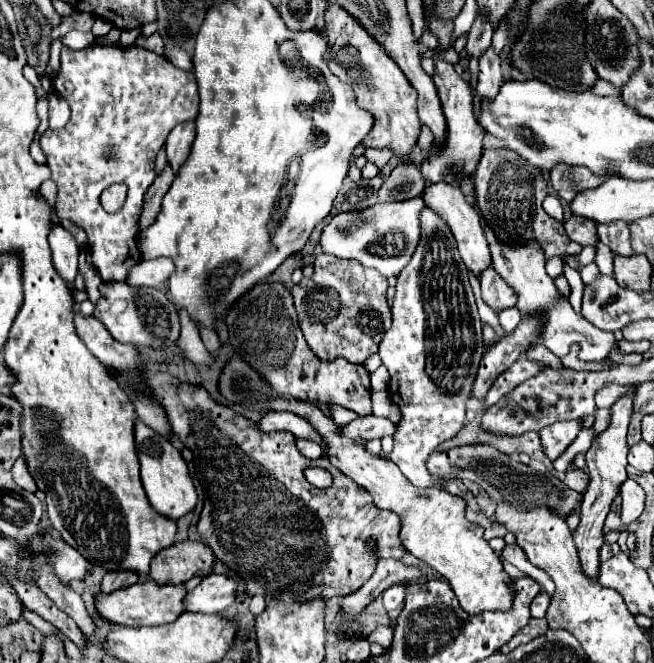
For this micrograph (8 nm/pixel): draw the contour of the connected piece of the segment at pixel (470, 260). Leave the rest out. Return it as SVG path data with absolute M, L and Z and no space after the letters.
M434 183L434 185L428 185L424 189L424 203L430 203L430 207L434 207L434 211L438 211L438 215L442 215L446 219L446 223L450 223L450 229L458 241L458 249L460 249L460 255L462 255L462 261L466 263L466 267L476 275L480 277L484 269L492 267L492 257L490 257L490 247L488 247L488 241L486 241L486 235L484 235L484 229L480 225L480 215L476 213L474 207L470 207L470 203L466 201L464 193L454 187L454 185L448 185L448 183Z

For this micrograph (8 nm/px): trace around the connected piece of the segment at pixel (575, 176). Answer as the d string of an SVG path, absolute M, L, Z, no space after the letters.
M558 163L550 169L550 183L554 187L554 191L566 201L570 203L570 199L574 199L574 195L578 191L584 189L592 189L598 187L602 183L602 177L594 175L590 169L582 167L582 165L566 165L566 163Z

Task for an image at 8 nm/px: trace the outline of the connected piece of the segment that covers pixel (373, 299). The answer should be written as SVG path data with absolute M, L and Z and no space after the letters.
M320 253L314 263L314 275L292 287L292 297L300 321L300 329L310 349L322 361L344 357L350 363L364 363L378 351L382 335L392 325L386 301L386 277L374 269L362 267L358 261L342 261L334 255Z

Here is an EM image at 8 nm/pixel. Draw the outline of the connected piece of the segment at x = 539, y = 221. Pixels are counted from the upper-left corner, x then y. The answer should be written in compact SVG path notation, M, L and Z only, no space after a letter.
M484 149L478 171L474 173L474 191L476 205L498 241L508 245L524 245L528 241L536 241L544 249L546 261L552 257L578 255L582 251L582 247L566 235L564 225L542 209L542 201L548 195L548 183L542 171L526 163L518 153L510 149Z

